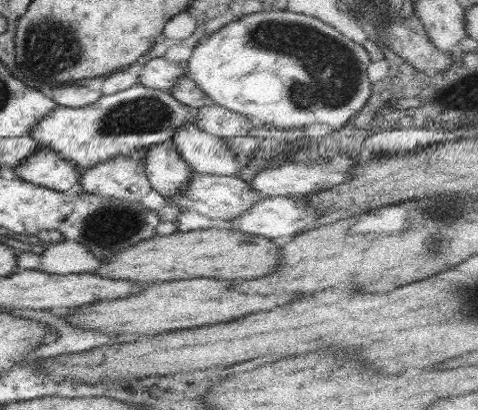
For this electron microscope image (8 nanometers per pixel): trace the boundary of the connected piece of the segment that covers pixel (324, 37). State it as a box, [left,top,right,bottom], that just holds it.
[186,10,373,133]

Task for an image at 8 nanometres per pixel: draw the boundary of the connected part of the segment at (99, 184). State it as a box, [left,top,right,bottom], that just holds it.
[76,157,150,202]

